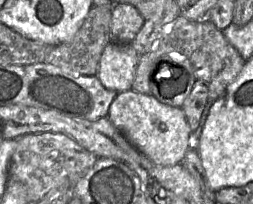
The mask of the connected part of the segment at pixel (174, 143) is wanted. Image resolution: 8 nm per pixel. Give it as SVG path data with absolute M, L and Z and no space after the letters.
M133 90L118 93L107 116L138 151L162 166L180 164L190 148L192 131L183 109L163 104L152 94L141 94Z

